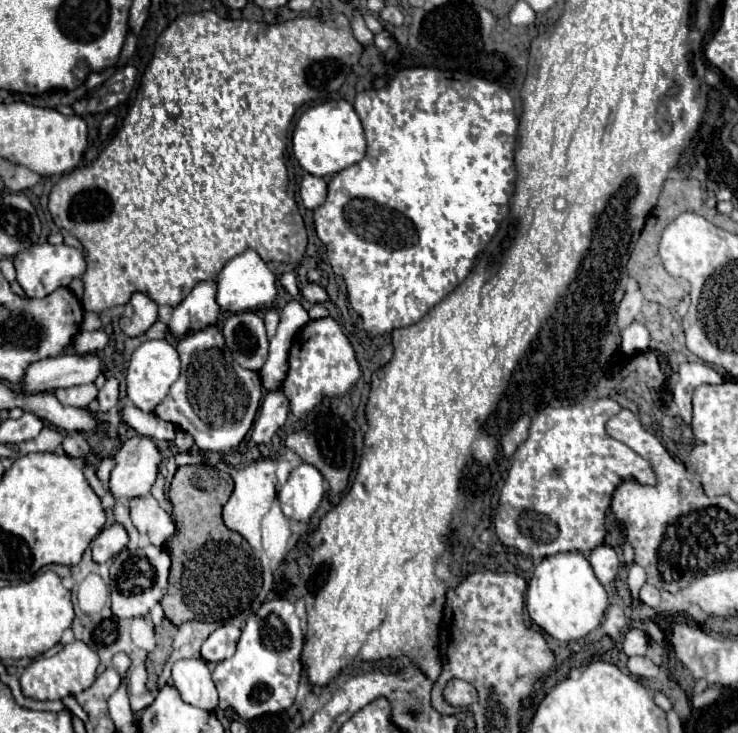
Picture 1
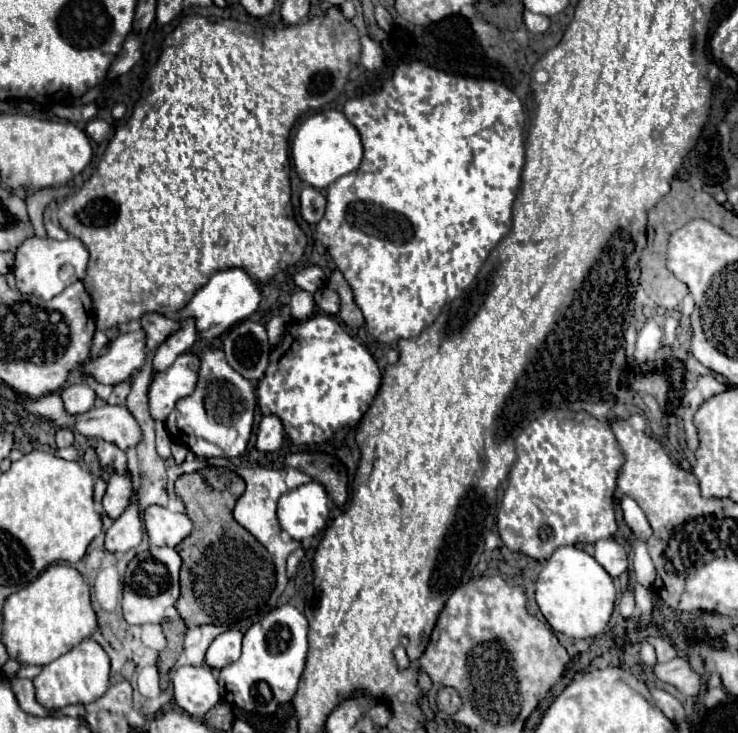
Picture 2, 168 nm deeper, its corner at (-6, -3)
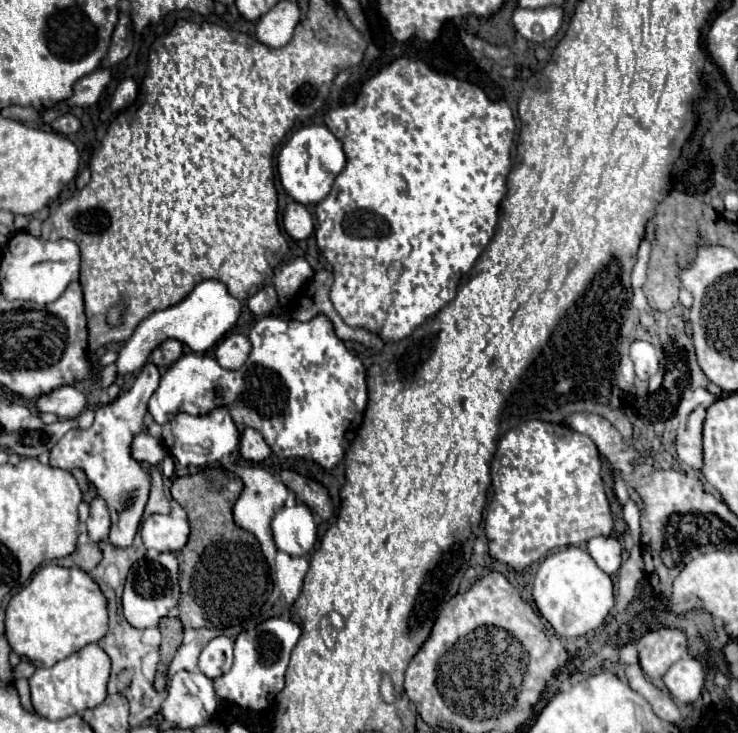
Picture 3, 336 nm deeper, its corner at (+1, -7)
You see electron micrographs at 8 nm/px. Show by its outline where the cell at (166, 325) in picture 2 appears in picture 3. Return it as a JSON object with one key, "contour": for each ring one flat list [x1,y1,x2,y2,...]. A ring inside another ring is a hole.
{"contour":[[168,339,168,341,164,341,160,347,156,347,152,351,150,359,152,359,152,363,156,367,170,367,174,361,178,361,182,357,182,353,184,353,182,343,176,341,176,339]]}

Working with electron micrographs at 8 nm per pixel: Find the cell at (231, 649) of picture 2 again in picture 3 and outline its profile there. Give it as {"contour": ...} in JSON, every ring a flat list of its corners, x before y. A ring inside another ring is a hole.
{"contour":[[224,635,212,639,200,653,200,661,198,661,200,671,210,679,228,673,228,669,233,664,233,648,234,641]]}

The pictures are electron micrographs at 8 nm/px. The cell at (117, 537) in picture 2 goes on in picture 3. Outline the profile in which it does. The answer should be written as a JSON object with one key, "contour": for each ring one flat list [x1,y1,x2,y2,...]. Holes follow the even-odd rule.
{"contour":[[146,363,130,391,126,391,124,395,118,395,112,403,98,407,96,419,88,429,68,431,50,451,52,467,64,469,64,471,72,471,80,467,86,473,88,483,96,487,98,497,106,501,110,519,112,519,110,543,116,547,132,545,146,501,148,501,150,473,142,467,142,463,138,463,132,457,130,445,132,445,132,439,144,429,148,399,158,389,158,383,160,383,158,367,154,363]]}

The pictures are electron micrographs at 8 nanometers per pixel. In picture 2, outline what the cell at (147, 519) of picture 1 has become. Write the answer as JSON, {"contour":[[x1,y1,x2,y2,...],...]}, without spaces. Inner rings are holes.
{"contour":[[159,505,147,507,143,521,151,545,157,547,175,547,191,533,191,521,187,515,171,513]]}

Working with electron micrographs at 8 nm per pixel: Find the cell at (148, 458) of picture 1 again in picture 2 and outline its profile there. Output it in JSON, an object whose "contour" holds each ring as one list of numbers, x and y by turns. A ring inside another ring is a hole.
{"contour":[[127,469,125,473,113,473,109,479,109,487,103,497,103,511,111,517,117,519,129,505,133,497,135,487,135,475]]}

